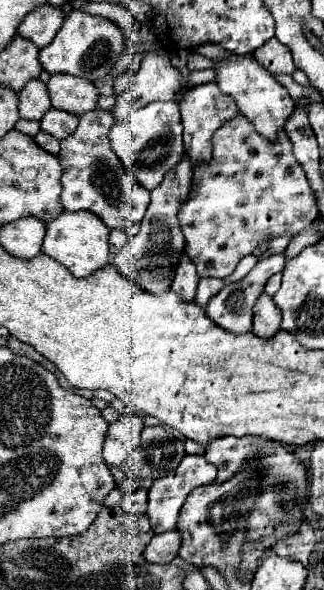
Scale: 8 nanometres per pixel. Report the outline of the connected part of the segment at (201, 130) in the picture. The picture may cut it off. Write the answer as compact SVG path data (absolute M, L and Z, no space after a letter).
M198 84L192 86L182 102L180 102L180 114L182 114L182 126L184 126L184 148L190 156L190 160L200 162L200 160L208 160L210 152L212 152L212 144L210 144L210 136L218 130L218 126L222 126L224 120L230 120L230 116L236 114L236 104L234 100L230 100L230 96L218 92L216 84Z

